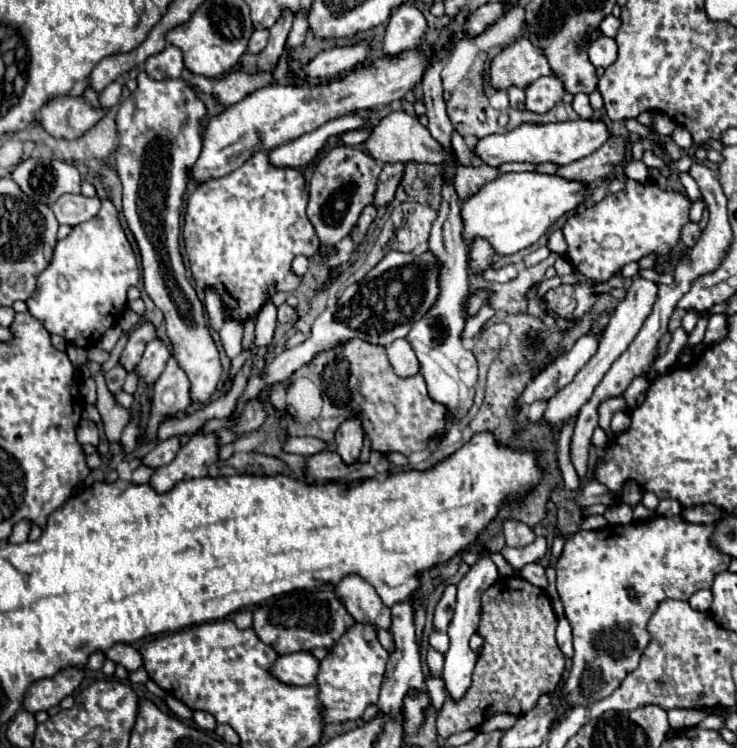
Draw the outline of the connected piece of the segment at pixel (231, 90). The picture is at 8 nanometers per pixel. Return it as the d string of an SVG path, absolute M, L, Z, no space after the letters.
M184 69L182 77L196 91L204 91L204 93L216 95L216 99L224 107L234 105L234 103L242 101L248 93L254 93L256 89L262 89L262 87L274 83L274 73L272 71L266 71L266 73L244 73L244 71L238 71L238 73L228 75L226 79L214 81L214 79L206 79L202 75L188 73Z

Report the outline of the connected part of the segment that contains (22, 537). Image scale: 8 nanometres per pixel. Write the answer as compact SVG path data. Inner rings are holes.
M18 521L12 529L12 535L8 537L10 543L24 543L28 539L28 533L32 529L32 523L30 521Z

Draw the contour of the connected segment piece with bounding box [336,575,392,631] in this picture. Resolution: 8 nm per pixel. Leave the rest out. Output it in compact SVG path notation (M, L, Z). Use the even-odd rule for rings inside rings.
M350 575L344 577L336 585L336 593L340 593L340 599L344 601L344 607L358 623L372 625L376 631L388 629L392 625L392 613L390 607L382 603L378 593L368 585L362 577Z

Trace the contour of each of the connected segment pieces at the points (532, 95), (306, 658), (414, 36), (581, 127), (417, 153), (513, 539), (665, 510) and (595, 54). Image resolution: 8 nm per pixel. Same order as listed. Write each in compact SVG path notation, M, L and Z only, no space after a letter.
M540 77L526 89L526 109L534 113L548 113L564 93L564 83L558 77Z
M306 651L282 655L276 659L272 673L288 685L314 685L320 671L320 661Z
M402 3L400 7L394 9L390 21L388 21L388 27L386 27L386 37L384 37L384 51L388 55L396 55L404 49L418 49L420 45L426 43L424 35L426 35L426 29L428 29L428 23L424 19L424 15L412 5L412 3Z
M576 119L576 121L564 121L564 123L524 123L512 133L504 135L488 135L484 139L478 139L474 145L474 153L490 167L498 167L506 161L528 161L528 163L546 163L556 161L558 165L568 165L576 159L582 159L590 153L594 153L598 147L602 147L608 141L610 133L602 119Z
M390 113L384 119L378 121L378 125L370 127L370 135L364 141L368 153L382 163L396 163L396 161L416 161L416 163L434 163L440 165L452 157L452 153L446 153L438 141L428 133L426 127L418 123L416 117L410 117L406 113Z
M504 521L504 535L508 547L526 547L534 541L534 531L520 521Z
M662 499L660 505L656 507L656 513L658 513L658 515L664 515L664 517L666 517L666 515L670 515L670 517L672 517L672 515L678 515L680 511L682 511L682 505L680 505L676 499Z
M598 37L588 47L588 57L594 67L608 67L616 61L616 41L610 37Z

